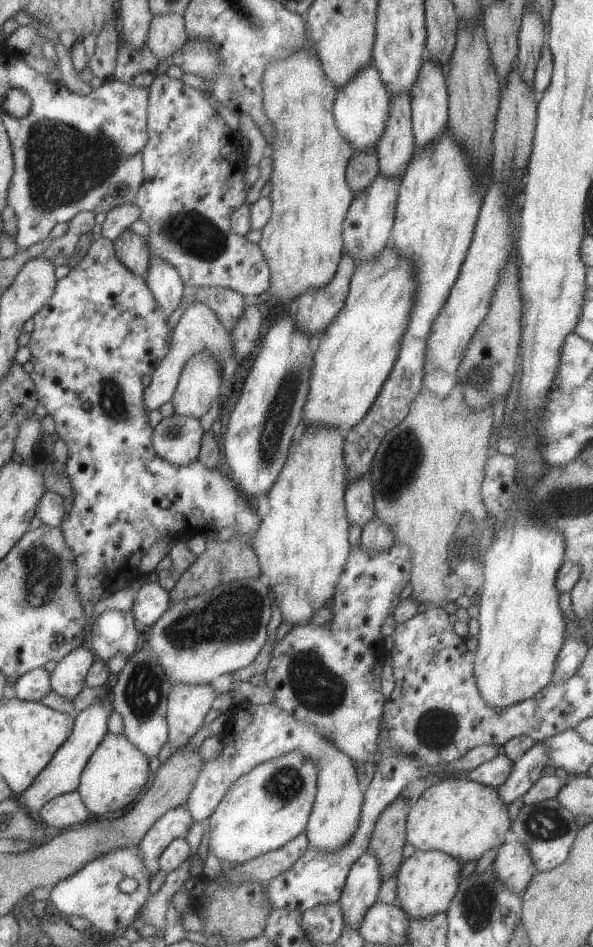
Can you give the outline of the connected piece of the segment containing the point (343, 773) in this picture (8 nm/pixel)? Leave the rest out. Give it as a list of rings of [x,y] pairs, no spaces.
[[[236,703],[227,717],[219,734],[223,748],[211,760],[205,761],[185,803],[191,818],[202,821],[211,816],[235,779],[254,766],[271,758],[279,758],[285,752],[299,750],[317,768],[316,794],[304,830],[308,846],[315,846],[323,852],[333,852],[347,844],[359,824],[363,800],[351,758],[337,750],[329,740],[321,738],[313,724],[297,722],[291,714],[279,710],[271,703],[262,705]]]

